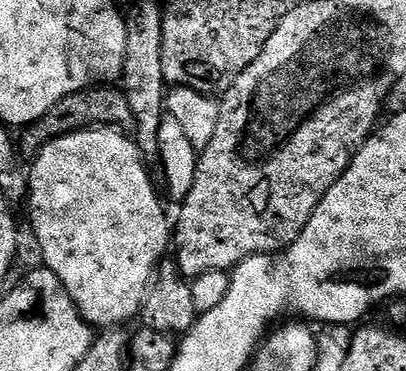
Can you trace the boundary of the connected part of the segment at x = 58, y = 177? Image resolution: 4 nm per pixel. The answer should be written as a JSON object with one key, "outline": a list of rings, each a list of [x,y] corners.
{"outline":[[[86,128],[80,132],[70,132],[61,138],[53,138],[44,148],[34,153],[35,165],[29,168],[29,205],[31,204],[31,228],[35,231],[35,240],[43,251],[42,263],[65,286],[69,298],[74,302],[76,310],[82,314],[88,324],[99,330],[111,330],[116,326],[123,326],[126,320],[131,320],[140,315],[143,307],[143,299],[147,296],[147,290],[153,283],[153,277],[161,261],[168,255],[169,245],[173,240],[173,228],[167,225],[167,216],[163,213],[163,204],[151,185],[151,176],[148,165],[145,163],[139,147],[135,145],[134,139],[126,132],[120,132],[117,128]]]}

